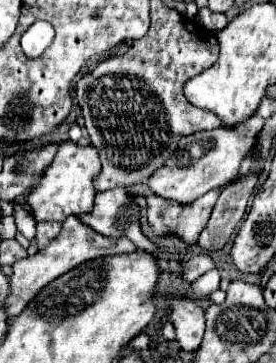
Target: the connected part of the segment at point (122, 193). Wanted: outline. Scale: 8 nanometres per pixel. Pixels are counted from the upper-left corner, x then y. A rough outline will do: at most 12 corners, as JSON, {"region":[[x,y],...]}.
{"region":[[129,187],[97,193],[79,219],[105,237],[139,249],[157,245],[143,233]]}

